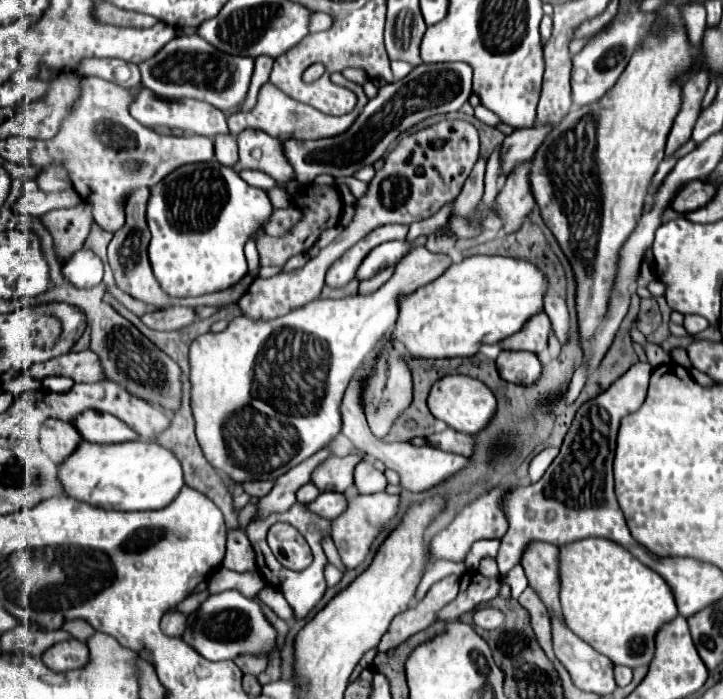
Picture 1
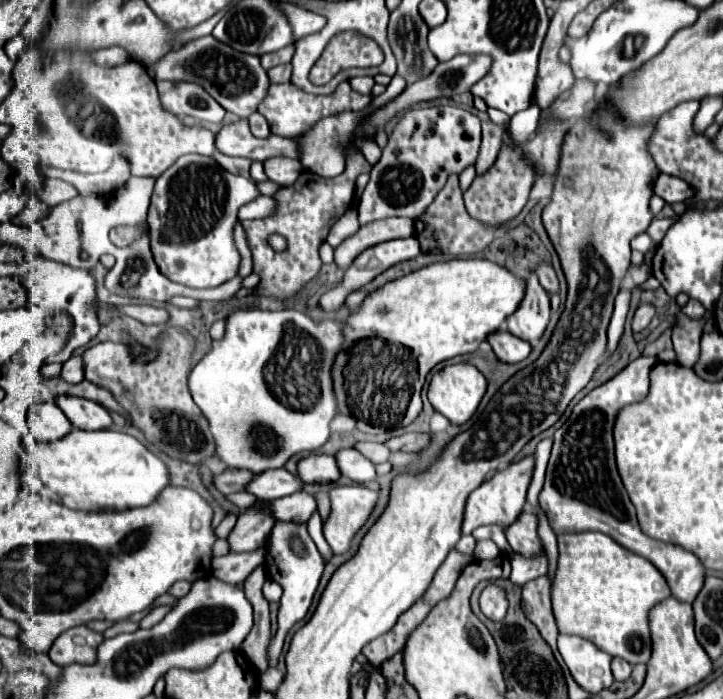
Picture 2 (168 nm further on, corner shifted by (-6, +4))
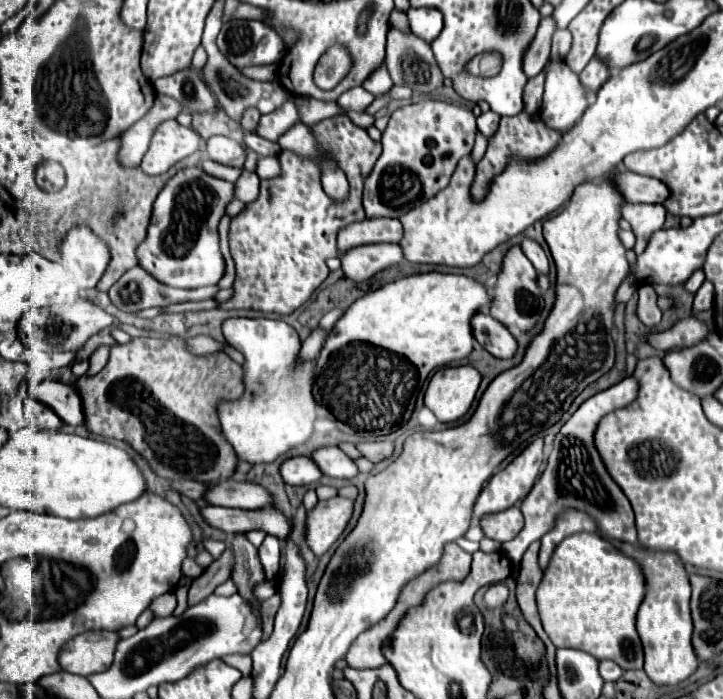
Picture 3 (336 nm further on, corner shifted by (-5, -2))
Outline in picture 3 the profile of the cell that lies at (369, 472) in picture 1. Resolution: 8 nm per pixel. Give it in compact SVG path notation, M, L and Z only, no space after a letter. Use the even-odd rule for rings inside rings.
M322 446L310 454L310 458L320 466L324 476L332 478L354 478L358 474L356 464L338 446Z

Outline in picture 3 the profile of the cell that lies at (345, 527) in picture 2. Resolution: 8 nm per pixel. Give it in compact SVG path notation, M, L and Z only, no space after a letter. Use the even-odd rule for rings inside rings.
M336 496L306 512L306 544L316 556L322 556L338 540L352 516L352 506L352 500Z

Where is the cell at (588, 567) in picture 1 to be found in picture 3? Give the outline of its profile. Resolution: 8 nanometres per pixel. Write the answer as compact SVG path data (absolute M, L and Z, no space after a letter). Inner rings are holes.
M578 532L564 538L548 566L544 568L542 582L536 590L536 602L542 626L556 648L580 648L596 660L614 660L622 670L638 670L644 664L640 636L636 632L636 612L644 600L644 576L632 558L620 554L608 540L592 532Z

